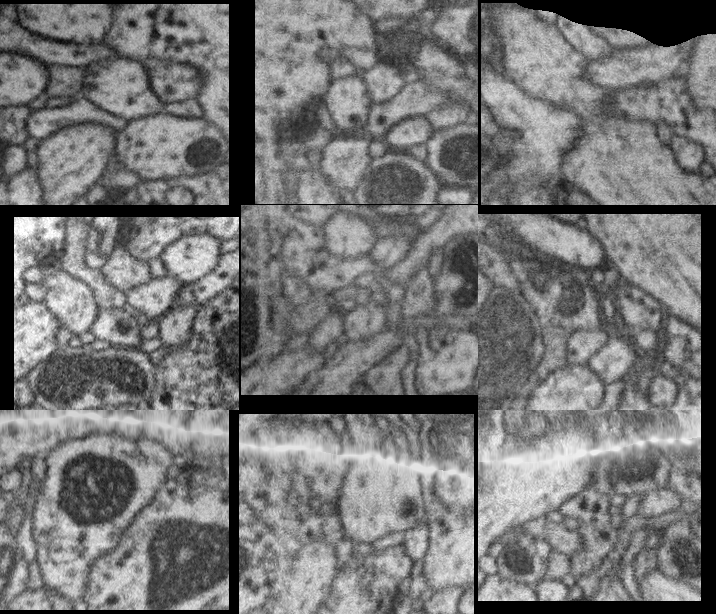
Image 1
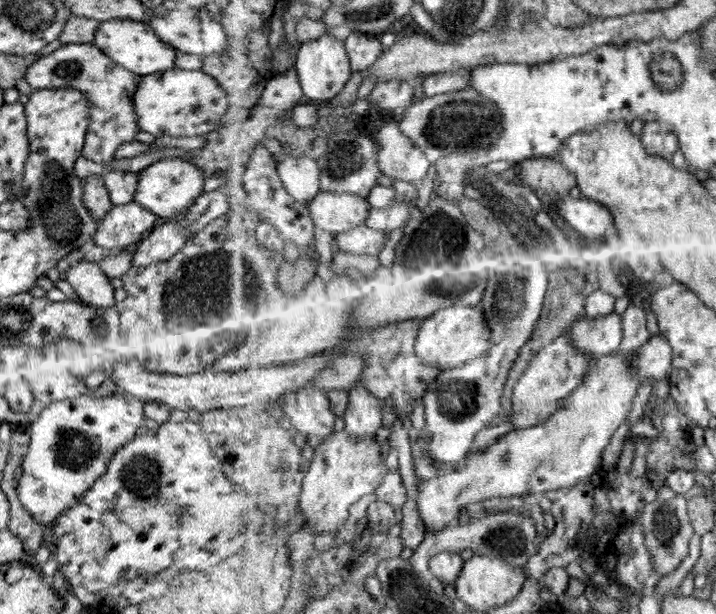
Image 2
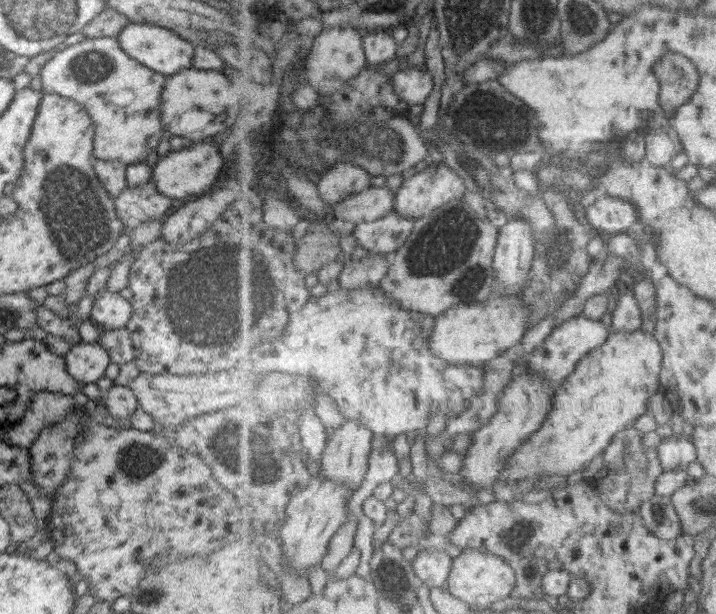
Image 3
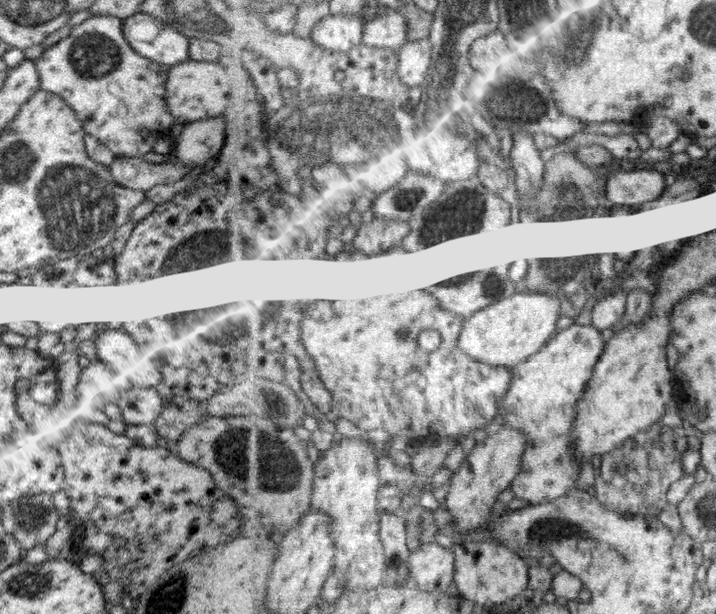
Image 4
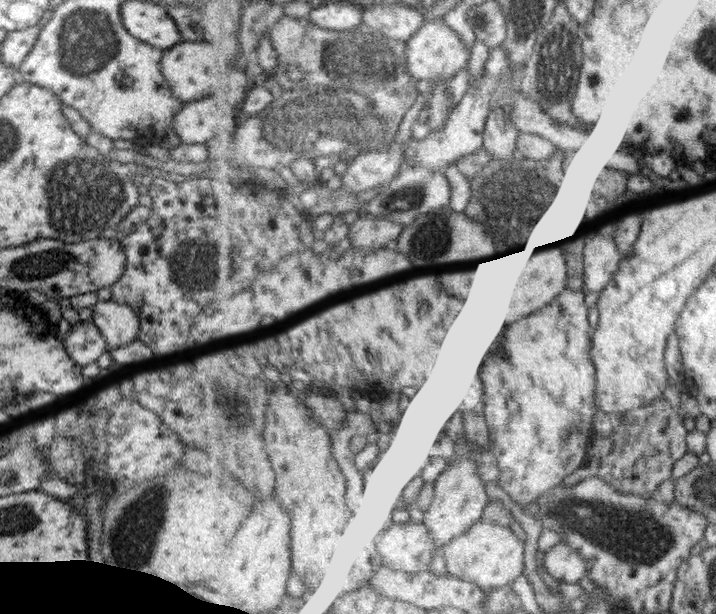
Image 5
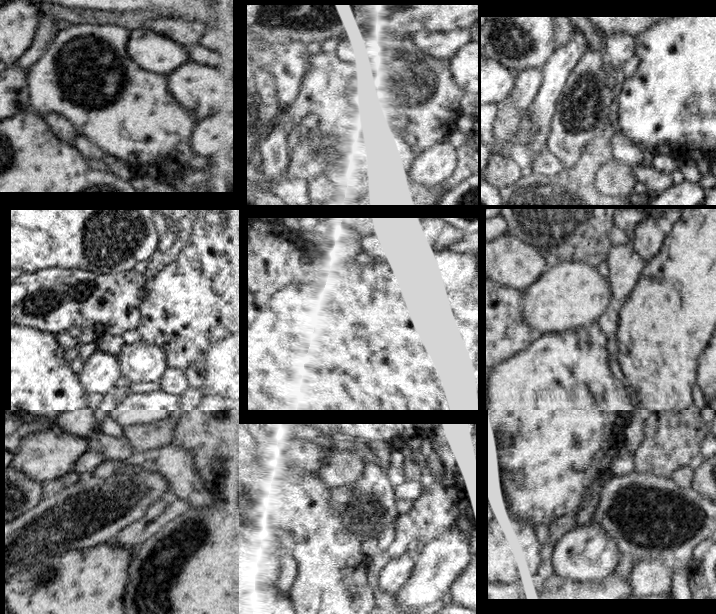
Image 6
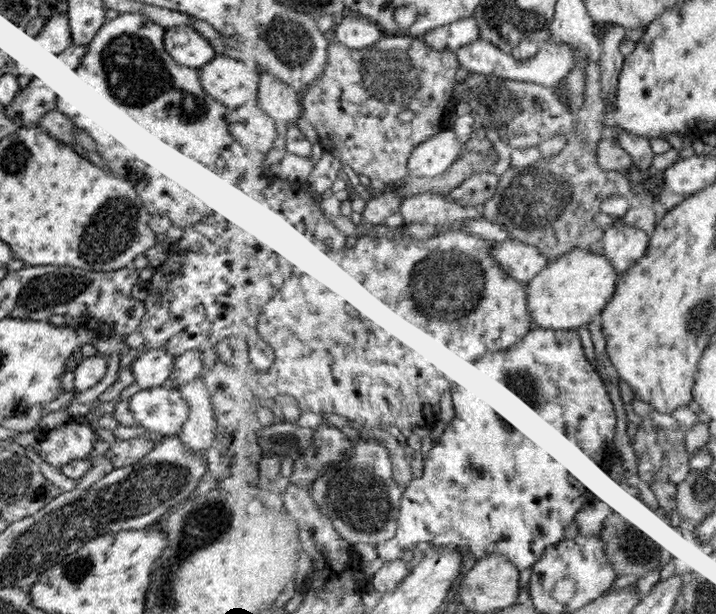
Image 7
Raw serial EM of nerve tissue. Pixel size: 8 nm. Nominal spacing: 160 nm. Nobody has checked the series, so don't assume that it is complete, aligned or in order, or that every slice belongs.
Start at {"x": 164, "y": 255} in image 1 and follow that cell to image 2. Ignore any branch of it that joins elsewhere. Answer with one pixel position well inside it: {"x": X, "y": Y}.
{"x": 166, "y": 188}

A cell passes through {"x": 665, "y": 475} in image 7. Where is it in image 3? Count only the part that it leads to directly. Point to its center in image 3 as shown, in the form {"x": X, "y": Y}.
{"x": 627, "y": 478}

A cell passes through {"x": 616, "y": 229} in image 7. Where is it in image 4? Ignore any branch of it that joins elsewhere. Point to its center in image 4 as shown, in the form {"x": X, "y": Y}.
{"x": 611, "y": 310}

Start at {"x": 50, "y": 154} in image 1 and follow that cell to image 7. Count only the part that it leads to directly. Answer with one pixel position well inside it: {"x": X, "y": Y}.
{"x": 52, "y": 208}

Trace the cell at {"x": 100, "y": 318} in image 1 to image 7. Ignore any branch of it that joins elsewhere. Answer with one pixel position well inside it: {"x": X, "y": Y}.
{"x": 151, "y": 368}

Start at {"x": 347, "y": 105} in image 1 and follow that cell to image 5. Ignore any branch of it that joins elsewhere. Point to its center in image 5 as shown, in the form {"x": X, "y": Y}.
{"x": 334, "y": 15}

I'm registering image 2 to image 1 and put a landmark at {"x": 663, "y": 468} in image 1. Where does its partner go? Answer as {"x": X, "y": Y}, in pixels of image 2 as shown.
{"x": 648, "y": 456}

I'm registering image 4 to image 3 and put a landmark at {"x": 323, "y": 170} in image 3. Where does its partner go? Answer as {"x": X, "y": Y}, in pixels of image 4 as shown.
{"x": 313, "y": 156}

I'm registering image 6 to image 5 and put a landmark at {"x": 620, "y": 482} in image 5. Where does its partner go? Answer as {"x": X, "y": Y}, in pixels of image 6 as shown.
{"x": 640, "y": 473}

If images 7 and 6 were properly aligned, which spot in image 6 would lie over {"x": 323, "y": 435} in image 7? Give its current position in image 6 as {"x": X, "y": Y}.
{"x": 312, "y": 443}

